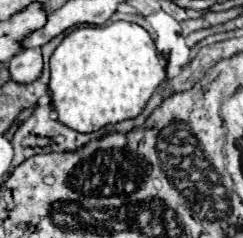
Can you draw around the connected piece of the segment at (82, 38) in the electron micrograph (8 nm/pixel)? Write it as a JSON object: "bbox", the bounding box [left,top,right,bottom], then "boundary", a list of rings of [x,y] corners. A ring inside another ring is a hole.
{"bbox":[48,21,166,133],"boundary":[[[116,21],[110,25],[80,27],[62,39],[62,43],[54,49],[50,57],[48,91],[52,107],[62,125],[78,133],[94,133],[110,123],[120,123],[138,117],[144,111],[148,99],[154,95],[156,87],[164,81],[164,77],[166,65],[162,61],[162,55],[156,51],[148,31],[128,21]]]}

